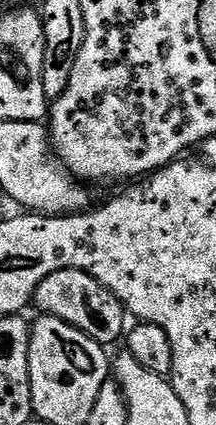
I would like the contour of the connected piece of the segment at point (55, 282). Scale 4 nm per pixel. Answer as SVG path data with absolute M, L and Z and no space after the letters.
M61 269L48 275L48 279L44 279L40 287L36 287L32 305L39 309L39 314L64 319L64 323L84 331L84 335L88 335L93 341L99 341L104 347L110 347L128 329L128 314L120 299L116 299L112 290L92 279L92 275L82 269Z

